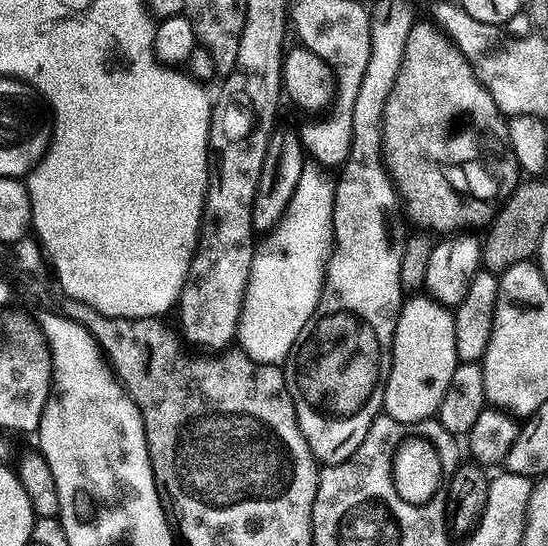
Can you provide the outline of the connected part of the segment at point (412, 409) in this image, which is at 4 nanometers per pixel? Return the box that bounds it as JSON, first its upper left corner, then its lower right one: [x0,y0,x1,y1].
[384,295,459,423]

